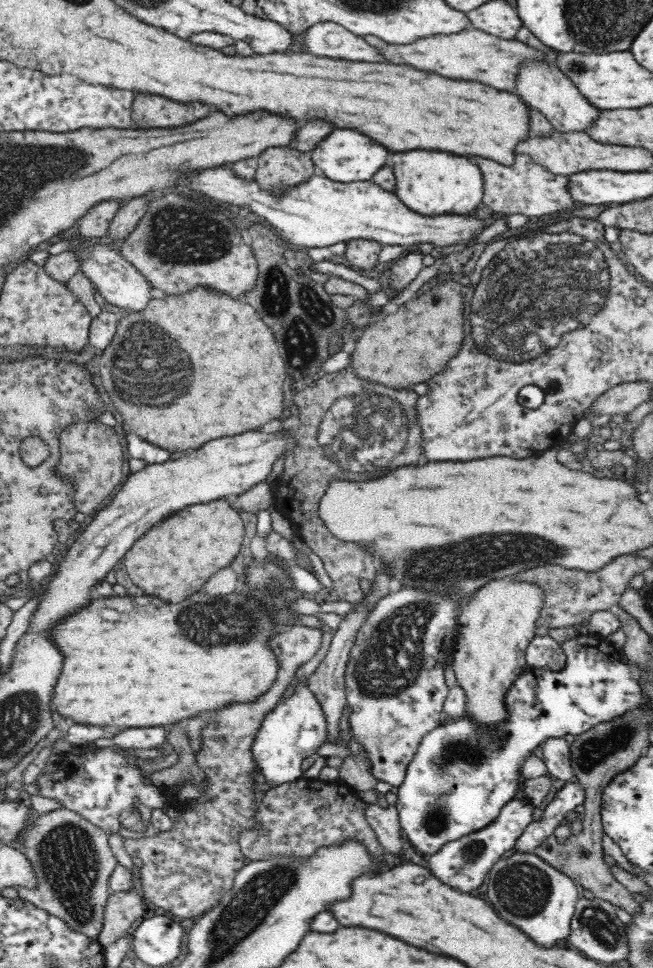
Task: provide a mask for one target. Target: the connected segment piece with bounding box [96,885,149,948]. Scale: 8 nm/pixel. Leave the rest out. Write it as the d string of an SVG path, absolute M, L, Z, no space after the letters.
M138 885L131 889L110 891L105 911L103 923L96 940L100 946L105 948L114 944L116 940L125 938L133 927L149 912L149 907L145 906L142 900L142 893Z

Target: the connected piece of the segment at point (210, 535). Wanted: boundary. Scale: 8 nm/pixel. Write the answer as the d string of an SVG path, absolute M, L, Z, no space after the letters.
M227 497L191 504L152 525L124 554L124 570L145 595L182 602L200 590L216 570L225 568L240 552L243 520Z

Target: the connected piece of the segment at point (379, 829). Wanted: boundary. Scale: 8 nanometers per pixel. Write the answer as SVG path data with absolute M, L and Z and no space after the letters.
M365 802L363 811L368 824L376 833L377 841L381 844L383 852L402 860L404 858L404 844L400 839L401 825L397 820L398 811L395 805L382 808L378 803Z

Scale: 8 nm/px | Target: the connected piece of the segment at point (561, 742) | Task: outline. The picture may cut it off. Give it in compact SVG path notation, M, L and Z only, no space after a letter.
M564 737L543 742L542 756L548 772L554 778L568 782L573 777L570 744Z

